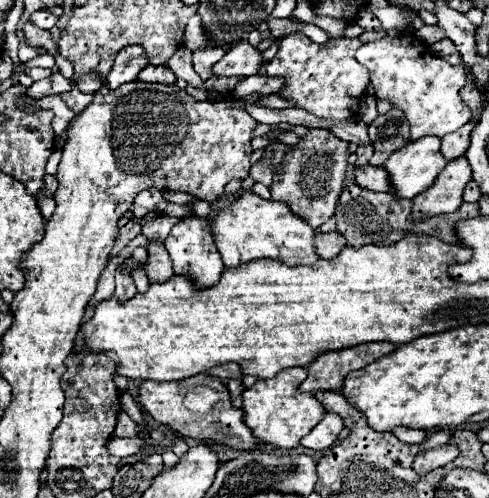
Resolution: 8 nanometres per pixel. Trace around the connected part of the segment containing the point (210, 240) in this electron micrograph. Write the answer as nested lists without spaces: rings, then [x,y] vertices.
[[[200,216],[182,218],[180,222],[176,222],[172,226],[168,238],[164,240],[164,246],[172,258],[174,272],[176,274],[188,274],[194,280],[196,288],[208,288],[220,280],[220,274],[224,270],[224,262],[222,262],[220,252],[214,244],[214,234],[210,230],[208,218],[200,218]]]

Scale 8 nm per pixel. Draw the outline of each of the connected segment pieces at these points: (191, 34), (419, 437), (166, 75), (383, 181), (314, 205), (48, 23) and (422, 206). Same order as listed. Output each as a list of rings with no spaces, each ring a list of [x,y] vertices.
[[[194,14],[188,24],[186,24],[186,36],[184,36],[184,44],[190,50],[202,48],[204,46],[204,32],[200,32],[200,18]]]
[[[403,426],[396,427],[392,432],[398,435],[398,440],[408,442],[408,444],[420,444],[428,436],[428,432],[424,432],[424,430],[412,430],[412,428]]]
[[[148,64],[140,72],[138,80],[142,80],[142,82],[160,82],[160,84],[168,84],[168,86],[176,84],[176,76],[168,66],[152,66],[152,64]]]
[[[362,166],[356,168],[356,184],[360,184],[362,188],[374,190],[374,192],[390,192],[392,184],[390,184],[390,176],[386,172],[384,166]]]
[[[308,128],[306,136],[300,138],[300,142],[292,146],[278,164],[274,184],[270,186],[272,200],[286,202],[290,208],[294,208],[294,214],[302,216],[314,230],[318,230],[334,216],[340,192],[344,188],[348,144],[350,142],[340,140],[328,128]]]
[[[38,10],[38,12],[34,12],[34,14],[30,16],[30,22],[32,22],[32,24],[36,24],[38,28],[50,30],[52,26],[56,26],[58,16],[56,16],[56,14],[52,14],[50,10]]]
[[[466,156],[450,160],[448,166],[436,178],[436,184],[426,192],[414,198],[414,220],[422,220],[426,216],[452,212],[462,204],[462,192],[466,184],[472,180],[472,168]]]

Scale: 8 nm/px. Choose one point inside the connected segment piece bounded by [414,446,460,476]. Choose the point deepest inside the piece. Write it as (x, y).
(427, 461)

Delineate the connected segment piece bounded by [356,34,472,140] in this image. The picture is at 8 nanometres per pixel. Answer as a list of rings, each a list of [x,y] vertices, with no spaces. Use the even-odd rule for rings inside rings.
[[[386,36],[376,42],[366,42],[358,48],[356,60],[370,70],[370,82],[376,88],[378,100],[389,100],[393,106],[404,110],[410,122],[410,140],[428,134],[442,138],[472,118],[470,112],[466,114],[466,104],[460,98],[460,88],[466,84],[464,68],[440,60],[440,56],[432,54],[416,36]]]

